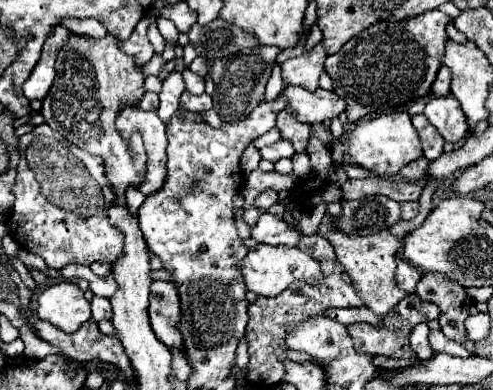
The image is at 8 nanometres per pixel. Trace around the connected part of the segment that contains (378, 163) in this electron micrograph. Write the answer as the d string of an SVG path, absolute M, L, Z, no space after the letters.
M394 111L392 114L356 122L356 128L348 136L348 156L356 166L370 170L376 176L394 176L404 164L422 156L422 144L408 112Z

